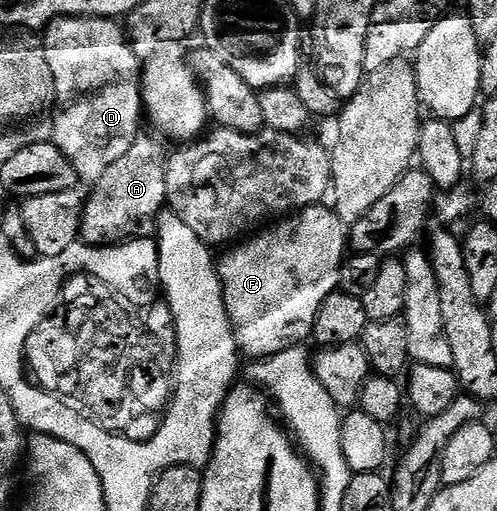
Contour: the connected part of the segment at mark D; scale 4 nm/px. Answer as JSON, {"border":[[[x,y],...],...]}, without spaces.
{"border":[[[68,17],[53,20],[52,23],[47,24],[41,35],[43,48],[45,49],[45,61],[49,61],[49,73],[53,73],[53,85],[55,86],[55,134],[53,141],[61,149],[61,153],[65,153],[69,165],[73,165],[73,169],[79,175],[80,180],[87,185],[93,185],[101,177],[105,177],[105,169],[109,169],[109,165],[114,165],[124,153],[129,153],[129,145],[133,145],[133,141],[141,133],[139,119],[141,123],[141,116],[144,114],[141,90],[141,61],[135,55],[135,50],[131,48],[130,42],[125,36],[124,28],[120,24],[118,27],[117,24],[118,22],[115,19]]]}

